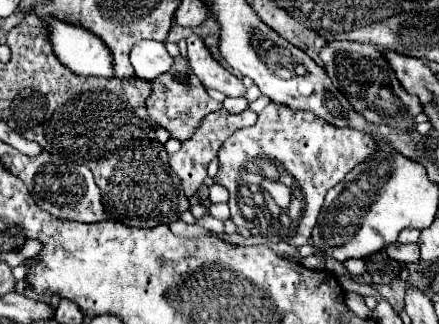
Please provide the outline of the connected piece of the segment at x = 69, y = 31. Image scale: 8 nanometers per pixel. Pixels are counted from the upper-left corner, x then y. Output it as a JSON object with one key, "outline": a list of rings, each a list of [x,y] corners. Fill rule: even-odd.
{"outline":[[[52,16],[46,18],[52,38],[52,48],[56,58],[80,76],[112,76],[112,54],[104,42],[100,42],[88,30],[80,30],[80,26],[68,26]]]}

